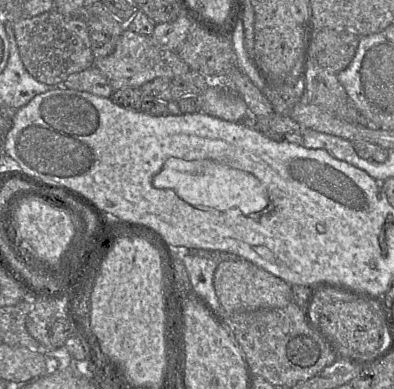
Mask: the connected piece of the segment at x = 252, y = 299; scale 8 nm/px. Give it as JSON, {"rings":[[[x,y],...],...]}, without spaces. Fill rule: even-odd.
{"rings":[[[248,260],[218,263],[213,283],[221,309],[226,313],[283,308],[292,301],[290,284]]]}

